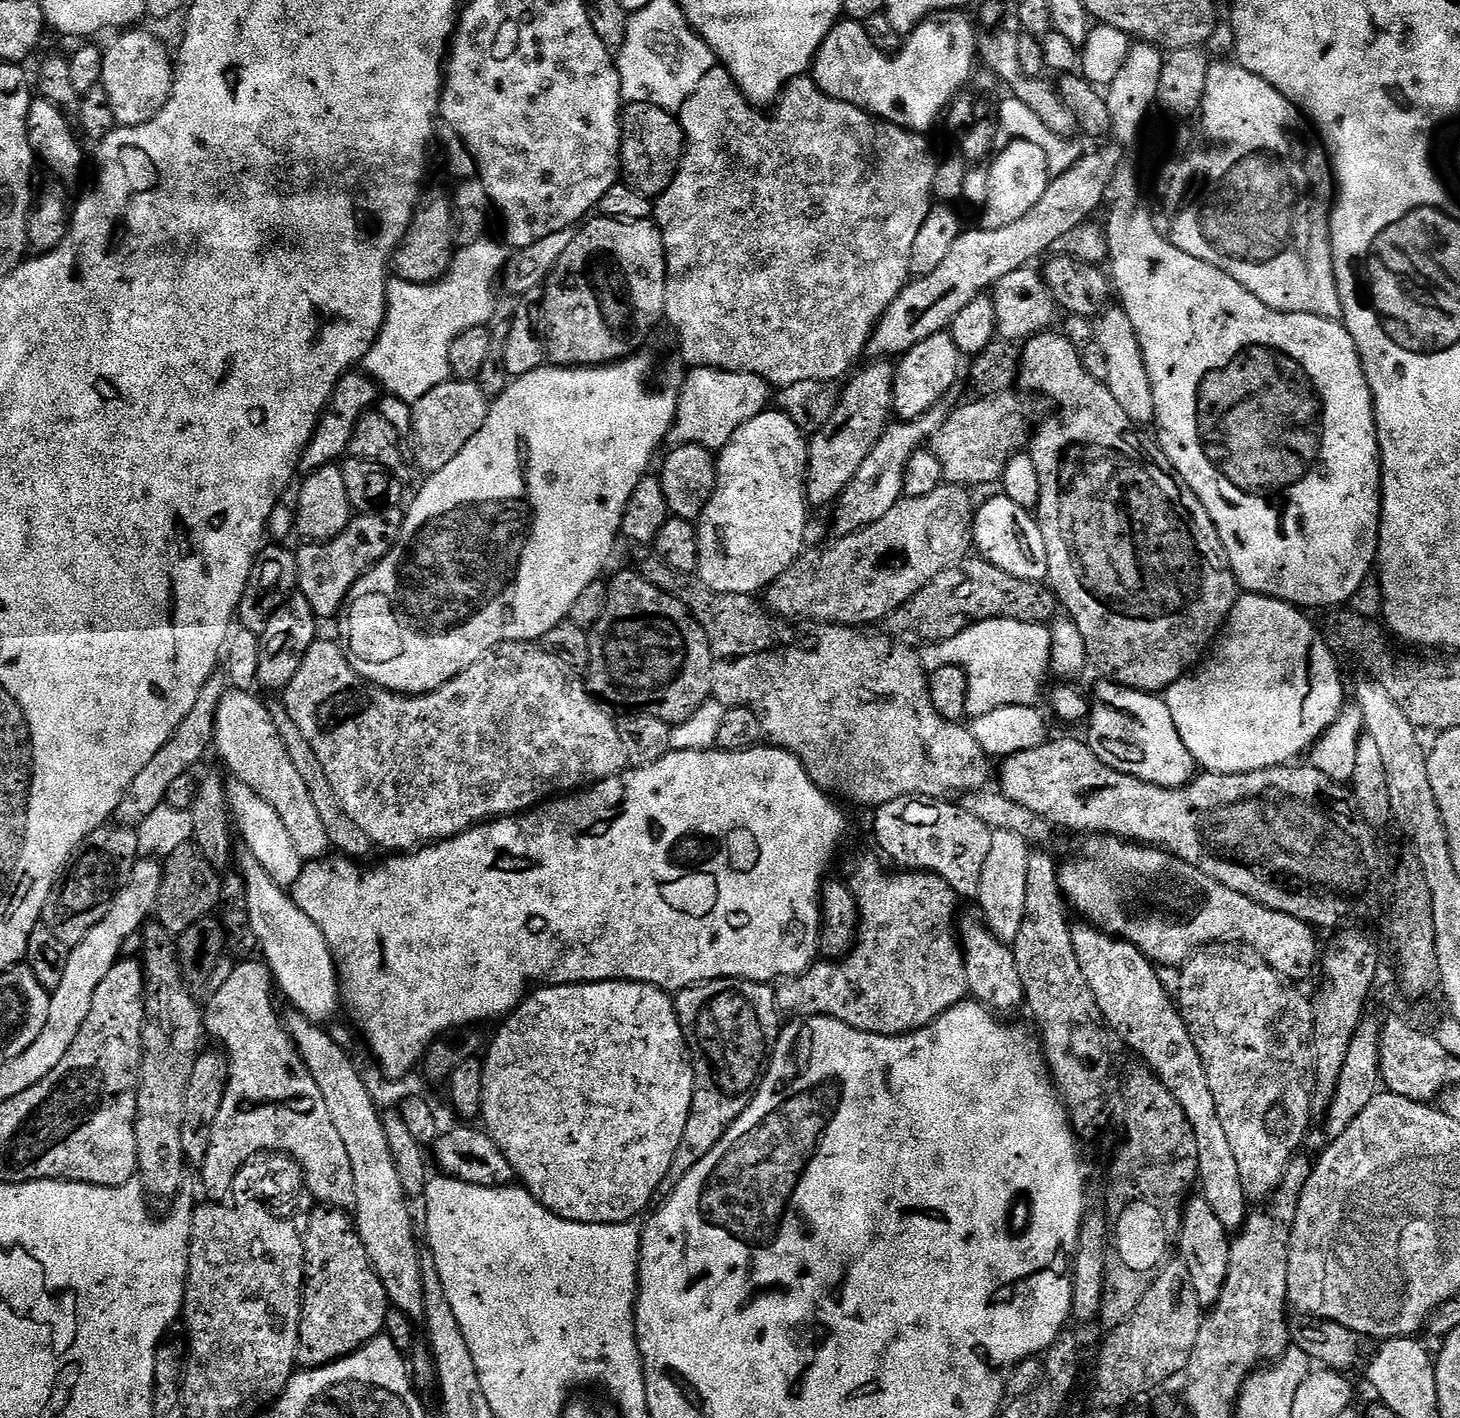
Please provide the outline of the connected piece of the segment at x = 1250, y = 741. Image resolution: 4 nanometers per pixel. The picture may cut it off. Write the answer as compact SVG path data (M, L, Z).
M1256 592L1237 595L1236 604L1230 610L1228 621L1220 629L1219 637L1203 663L1166 689L1170 718L1174 718L1174 726L1178 726L1178 738L1182 738L1186 750L1195 758L1197 765L1203 771L1218 774L1246 774L1254 770L1291 765L1295 761L1292 759L1302 755L1303 752L1305 755L1338 718L1346 700L1344 700L1344 684L1340 681L1339 670L1336 669L1336 660L1332 657L1327 642L1320 637L1319 630L1303 615L1307 616L1297 605L1287 604L1285 600L1276 600L1272 596L1259 596Z

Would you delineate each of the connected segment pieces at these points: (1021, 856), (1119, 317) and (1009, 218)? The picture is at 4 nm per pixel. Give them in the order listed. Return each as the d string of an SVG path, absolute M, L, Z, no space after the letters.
M995 830L991 836L990 850L986 852L986 863L982 868L982 882L976 897L984 922L1000 940L1012 942L1025 918L1026 876L1030 846L1020 836L1008 831Z
M1112 306L1100 313L1096 324L1094 343L1102 346L1106 354L1106 378L1110 394L1114 394L1118 406L1126 410L1133 424L1143 426L1151 425L1155 421L1154 394L1150 390L1150 374L1146 374L1146 362L1142 358L1142 346L1138 342L1138 334L1134 334L1134 325L1130 318L1119 306Z
M1013 140L1005 145L1004 149L1000 148L995 153L996 161L988 172L988 186L982 200L984 213L978 220L979 227L986 230L998 230L1001 226L1010 226L1010 222L1018 222L1018 218L1034 207L1038 198L1042 198L1048 189L1050 169L1048 155L1042 146L1034 146L1034 142L1025 140Z

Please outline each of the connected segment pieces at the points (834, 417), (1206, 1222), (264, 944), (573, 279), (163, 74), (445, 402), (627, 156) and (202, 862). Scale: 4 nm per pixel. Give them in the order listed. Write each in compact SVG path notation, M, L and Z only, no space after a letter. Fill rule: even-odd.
M876 358L868 363L872 364L865 363L847 381L849 384L843 385L834 414L830 414L830 422L826 422L822 430L811 433L808 440L808 479L804 495L813 509L824 508L827 504L832 506L839 501L854 474L858 474L858 466L866 462L866 454L874 450L890 423L894 412L892 391L896 381L896 364L888 358Z
M1193 1195L1184 1205L1178 1252L1179 1248L1181 1256L1179 1259L1184 1265L1186 1279L1192 1286L1196 1301L1199 1302L1201 1309L1212 1309L1222 1294L1222 1286L1226 1286L1232 1240L1229 1232L1222 1226L1222 1222L1218 1222L1217 1215L1210 1208L1210 1202L1204 1200L1203 1195Z
M245 846L237 847L234 852L234 864L240 877L246 882L246 906L250 910L250 927L256 936L259 955L272 972L275 987L279 991L280 988L284 991L285 998L292 1003L291 1007L295 1011L307 1016L313 1022L326 1022L324 1020L330 1019L335 1014L336 1007L338 1009L341 1007L342 1001L336 962L332 959L332 952L328 948L322 930L318 930L316 923L293 902L291 895L280 888L278 882L270 878L270 874L266 874L266 866L262 866L262 862L254 858L251 850Z
M589 219L587 223L575 233L573 241L570 243L570 246L563 251L562 256L553 267L552 272L549 273L546 283L542 288L542 293L544 292L542 339L546 345L546 356L553 365L562 368L591 368L593 366L615 364L621 360L627 360L629 356L641 351L641 349L645 347L646 341L653 335L652 327L654 327L659 320L663 321L665 319L664 307L666 306L666 278L668 277L668 271L666 270L666 258L664 257L664 239L662 238L660 229L656 227L652 220L595 219L596 220Z
M124 30L112 45L107 45L100 84L104 86L121 128L133 128L150 122L166 106L172 93L174 60L168 57L164 44L148 32Z
M452 378L449 379L448 383L438 386L435 392L426 394L424 400L419 400L415 404L412 434L414 445L416 444L417 448L416 460L422 467L428 468L427 470L441 468L446 466L446 462L458 458L465 440L474 438L477 425L486 422L488 408L484 406L480 408L480 404L476 400L472 400L468 404L467 398L464 397L471 394L472 388L471 383ZM460 428L464 428L464 432Z
M628 104L623 109L622 122L642 122L642 124L622 124L622 172L633 185L643 186L649 193L659 194L675 176L680 169L681 160L684 159L686 151L684 127L673 113L653 104L640 104L642 114L634 114L631 110L634 110L634 104ZM658 170L662 170L660 180Z
M193 842L178 846L162 865L161 889L158 890L154 916L165 930L179 934L190 930L211 913L208 912L211 908L213 911L219 905L221 877Z

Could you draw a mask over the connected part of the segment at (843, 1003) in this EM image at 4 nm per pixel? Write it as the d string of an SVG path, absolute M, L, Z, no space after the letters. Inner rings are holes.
M872 856L862 857L853 866L846 883L859 912L855 944L843 959L825 959L813 964L801 976L783 981L776 988L777 1009L784 1014L789 1012L792 1018L828 1016L854 1030L875 1036L906 1036L932 1024L955 1004L963 1004L970 991L964 954L954 931L958 903L955 890L932 872L892 870L888 873Z

